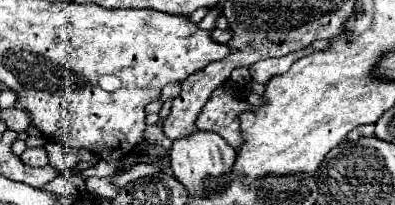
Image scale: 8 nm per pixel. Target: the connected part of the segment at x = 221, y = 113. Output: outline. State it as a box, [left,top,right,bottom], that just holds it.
[197,86,255,150]

